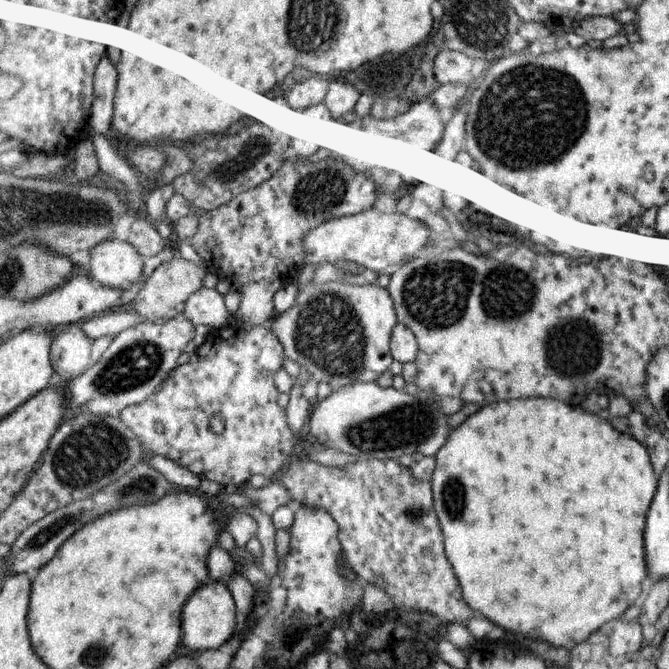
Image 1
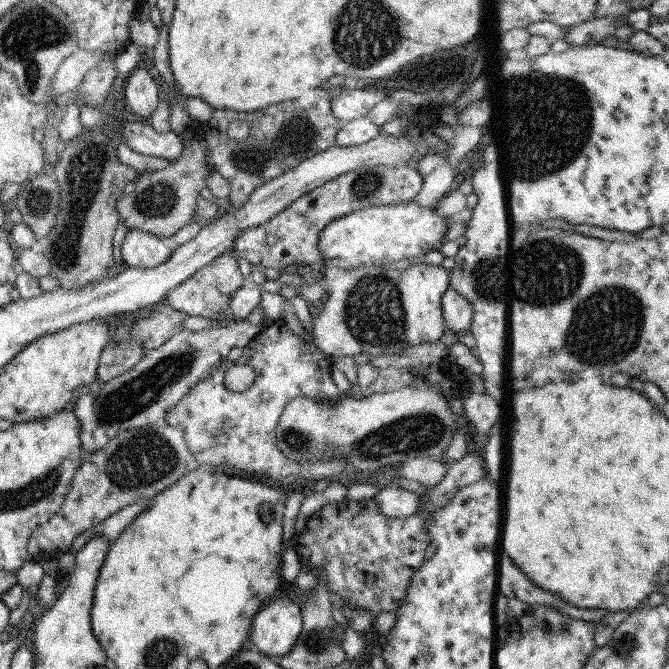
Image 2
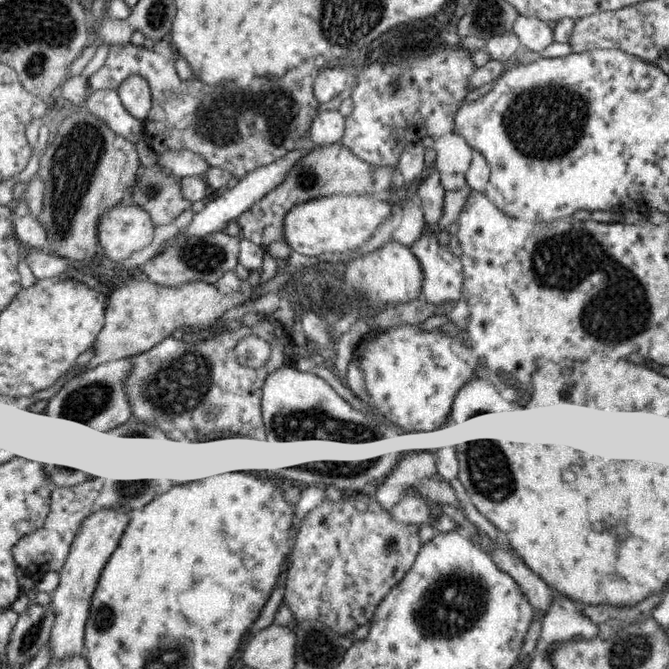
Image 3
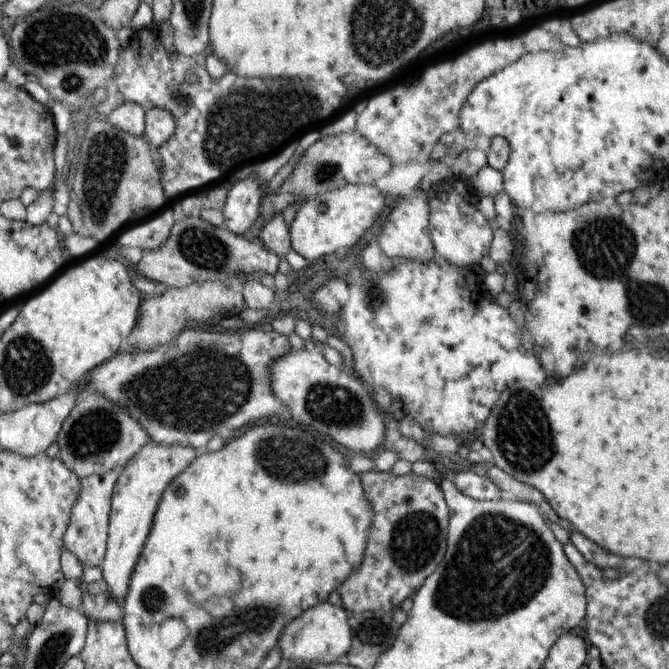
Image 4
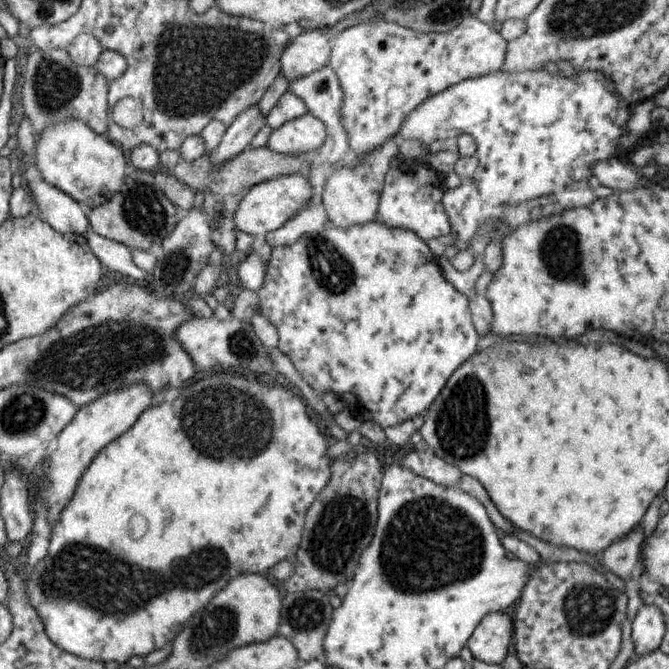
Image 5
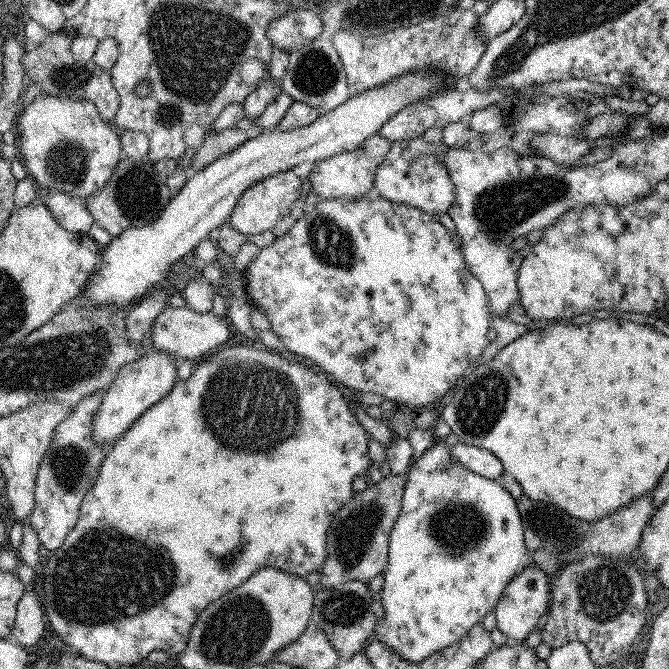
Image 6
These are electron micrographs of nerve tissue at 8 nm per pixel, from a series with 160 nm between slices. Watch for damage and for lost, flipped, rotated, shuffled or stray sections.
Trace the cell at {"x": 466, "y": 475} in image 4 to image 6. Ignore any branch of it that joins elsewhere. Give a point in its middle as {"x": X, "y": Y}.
{"x": 478, "y": 460}

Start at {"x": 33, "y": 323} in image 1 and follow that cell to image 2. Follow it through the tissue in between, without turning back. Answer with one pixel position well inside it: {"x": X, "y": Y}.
{"x": 9, "y": 330}

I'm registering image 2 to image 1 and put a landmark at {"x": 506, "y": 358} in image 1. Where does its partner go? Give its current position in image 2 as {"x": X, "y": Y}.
{"x": 534, "y": 343}

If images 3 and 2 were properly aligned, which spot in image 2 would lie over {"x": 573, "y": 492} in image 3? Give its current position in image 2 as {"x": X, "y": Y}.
{"x": 554, "y": 473}

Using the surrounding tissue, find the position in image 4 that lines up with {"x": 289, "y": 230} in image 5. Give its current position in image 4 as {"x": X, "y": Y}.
{"x": 331, "y": 250}

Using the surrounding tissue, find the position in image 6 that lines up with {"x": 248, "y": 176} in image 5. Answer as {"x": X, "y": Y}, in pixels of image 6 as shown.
{"x": 257, "y": 168}

